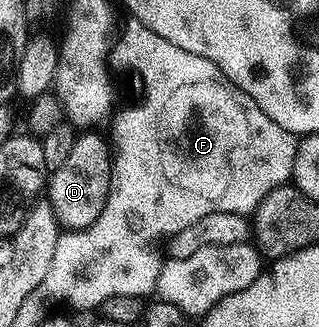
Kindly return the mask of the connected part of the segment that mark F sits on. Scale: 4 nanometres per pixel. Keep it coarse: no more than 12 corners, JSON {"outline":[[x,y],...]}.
{"outline":[[127,18],[102,215],[44,291],[157,288],[165,244],[249,216],[299,140],[212,61]]}

